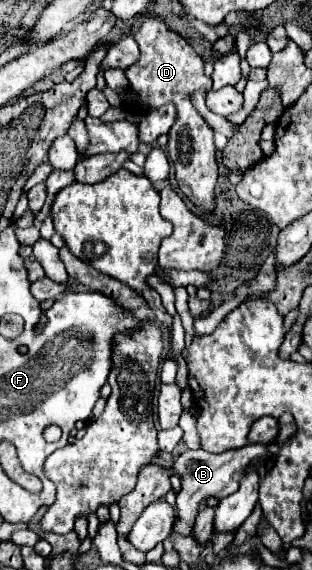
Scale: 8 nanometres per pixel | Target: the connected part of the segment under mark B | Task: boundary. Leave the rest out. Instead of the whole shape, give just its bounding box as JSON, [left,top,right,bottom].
[174,444,268,530]

